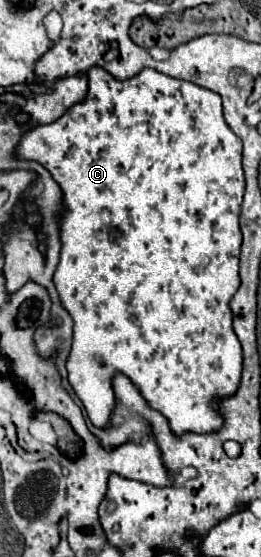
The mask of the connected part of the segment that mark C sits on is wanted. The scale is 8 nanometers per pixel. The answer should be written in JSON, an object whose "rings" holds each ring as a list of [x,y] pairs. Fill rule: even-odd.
{"rings":[[[94,68],[90,70],[88,80],[90,80],[90,90],[86,102],[68,110],[68,114],[64,114],[58,122],[52,122],[50,126],[38,126],[38,130],[30,130],[30,134],[22,138],[22,146],[18,146],[18,158],[42,162],[42,166],[50,170],[50,174],[54,176],[54,180],[60,184],[64,192],[64,202],[68,204],[68,208],[62,214],[62,226],[60,226],[62,252],[60,252],[60,264],[54,274],[54,282],[58,286],[62,304],[74,318],[74,344],[66,364],[70,372],[68,376],[70,384],[78,394],[78,398],[82,400],[88,418],[98,428],[104,428],[108,424],[110,410],[114,408],[112,376],[120,370],[140,388],[144,398],[150,402],[150,406],[154,406],[168,418],[170,428],[176,434],[184,434],[184,432],[202,434],[206,430],[218,430],[218,426],[222,426],[222,418],[214,414],[214,398],[218,398],[218,394],[234,394],[242,372],[242,348],[232,330],[234,316],[228,304],[240,286],[238,254],[240,254],[242,234],[238,228],[238,214],[244,196],[243,143],[230,130],[230,126],[222,116],[220,96],[194,82],[178,80],[152,68],[144,68],[138,76],[130,80],[116,80],[106,70]],[[114,228],[120,230],[120,236],[116,238],[112,236]]]}

